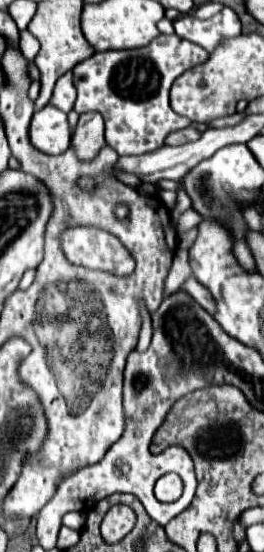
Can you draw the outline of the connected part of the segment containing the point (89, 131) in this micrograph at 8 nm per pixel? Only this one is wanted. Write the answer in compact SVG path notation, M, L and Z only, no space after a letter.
M97 112L81 114L79 124L71 136L71 148L75 156L83 162L91 162L103 146L105 146L103 118Z

